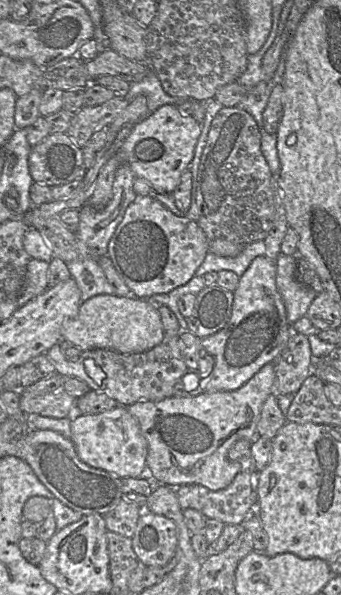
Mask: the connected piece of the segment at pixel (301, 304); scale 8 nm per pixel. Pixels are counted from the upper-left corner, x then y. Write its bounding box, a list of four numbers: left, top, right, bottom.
[276,253,317,324]

